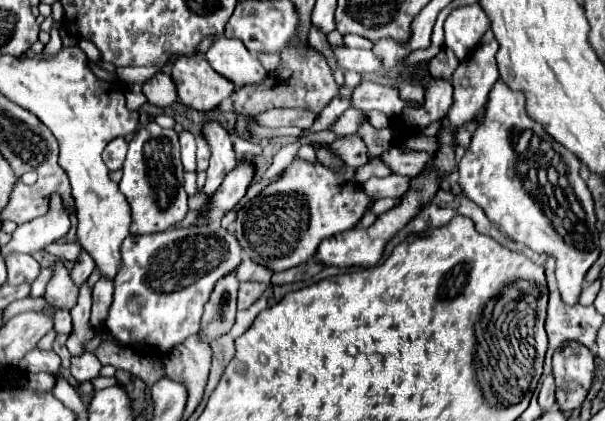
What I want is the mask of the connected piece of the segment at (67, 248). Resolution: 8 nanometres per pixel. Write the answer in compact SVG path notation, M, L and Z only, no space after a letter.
M52 243L52 245L46 247L46 251L50 251L52 255L62 257L62 261L72 261L72 263L78 261L78 257L80 257L80 253L82 253L80 249L82 249L82 247L80 247L78 243L62 243L62 245Z

